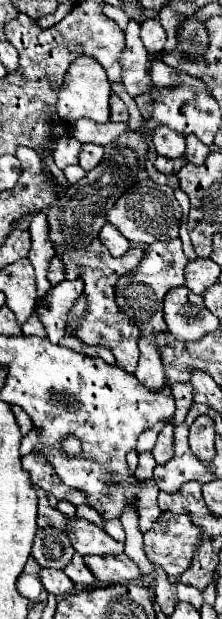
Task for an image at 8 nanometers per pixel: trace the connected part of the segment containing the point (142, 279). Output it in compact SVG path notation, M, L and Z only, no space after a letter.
M181 239L173 241L157 241L153 245L145 247L145 255L137 269L125 273L123 277L117 279L115 285L115 303L125 313L143 335L159 335L159 333L169 333L165 319L163 319L163 299L169 289L185 285L185 265L189 259L185 257L181 249Z

